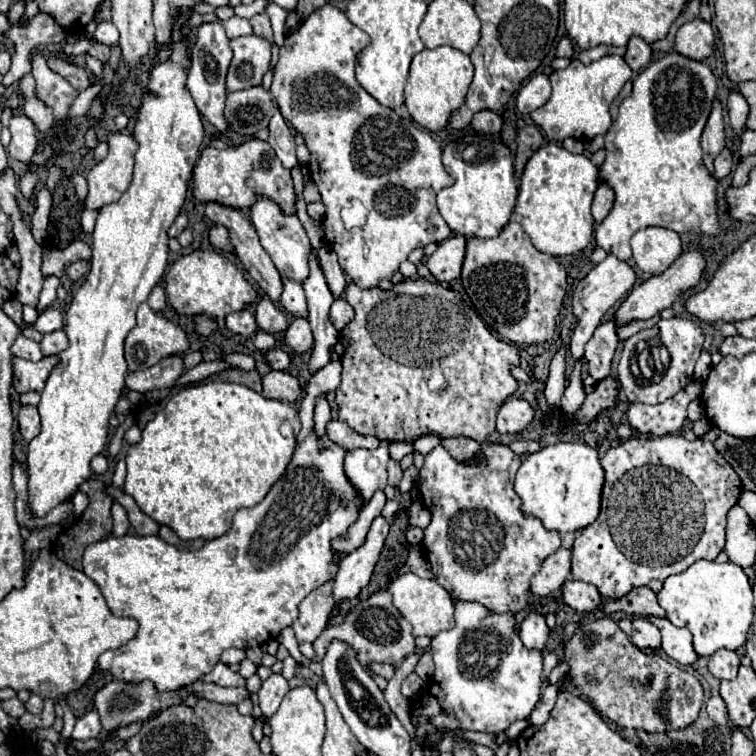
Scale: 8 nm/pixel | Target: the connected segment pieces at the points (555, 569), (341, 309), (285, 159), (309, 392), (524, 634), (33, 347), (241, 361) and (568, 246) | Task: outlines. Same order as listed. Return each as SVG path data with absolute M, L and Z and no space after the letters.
M559 548L551 556L547 556L541 564L541 570L531 578L531 592L535 598L551 596L559 590L567 576L571 574L571 550Z
M337 298L337 300L333 302L333 306L331 306L329 318L331 318L331 324L333 324L337 330L343 330L343 328L353 320L353 308L349 306L347 300Z
M275 110L275 116L269 122L269 138L267 142L273 146L273 150L277 152L277 158L281 160L281 164L287 170L293 170L299 166L297 158L295 158L295 142L293 142L293 134L289 130L289 124L285 122L285 118L281 116L279 110Z
M329 362L327 366L311 374L309 382L305 384L305 394L301 398L301 404L299 404L299 416L301 416L303 426L297 440L303 440L305 436L309 436L309 432L313 432L313 408L315 408L317 398L325 392L333 392L339 386L339 382L341 382L339 362Z
M537 614L527 616L519 628L519 636L521 636L521 642L525 644L525 648L543 650L547 636L549 636L549 628L545 624L545 618L537 616Z
M19 334L17 340L13 342L11 354L19 356L19 358L25 358L25 360L41 360L43 358L43 354L39 350L39 344L29 340L29 338L25 338L23 334Z
M225 354L223 360L235 368L241 368L241 370L253 370L255 368L255 360L253 356L245 356L245 354Z
M543 144L527 162L519 180L515 214L539 252L571 256L593 242L591 202L599 186L599 168L583 154L571 154L563 146Z

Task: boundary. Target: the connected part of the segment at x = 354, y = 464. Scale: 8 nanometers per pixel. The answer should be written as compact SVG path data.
M381 442L379 448L367 450L367 454L347 454L345 474L351 484L361 492L361 498L371 500L375 490L387 486L387 462L389 462L389 442Z

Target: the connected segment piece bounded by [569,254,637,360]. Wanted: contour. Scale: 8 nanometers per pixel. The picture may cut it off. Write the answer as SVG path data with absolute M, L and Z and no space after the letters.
M609 254L603 262L599 262L599 264L595 264L593 266L593 270L577 284L577 288L575 288L575 292L573 292L573 300L571 300L571 306L573 306L573 314L575 314L575 328L573 328L573 332L571 332L571 346L569 346L569 350L571 350L571 354L573 354L573 358L575 360L579 360L581 356L583 356L583 346L589 342L589 338L593 336L593 330L599 326L599 322L601 322L601 318L605 316L605 312L615 304L615 302L619 302L623 296L627 296L629 294L629 290L633 288L633 284L635 284L635 272L633 272L633 268L627 264L627 262L623 262L623 260L619 260L619 258L615 258L613 254Z

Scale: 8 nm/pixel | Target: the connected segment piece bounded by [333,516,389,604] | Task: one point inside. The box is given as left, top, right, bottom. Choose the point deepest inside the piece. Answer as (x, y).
(356, 569)

